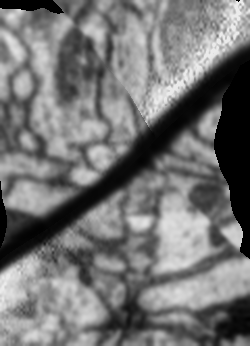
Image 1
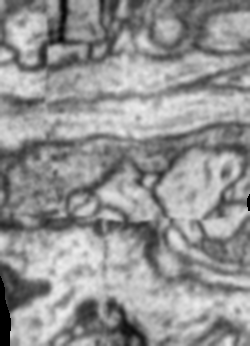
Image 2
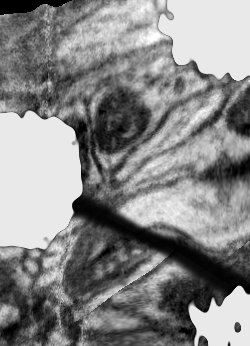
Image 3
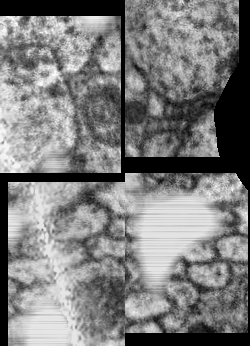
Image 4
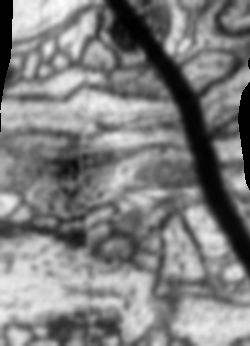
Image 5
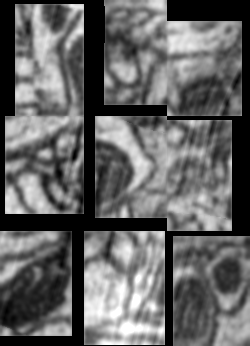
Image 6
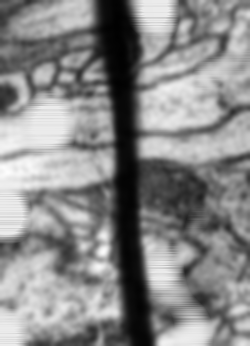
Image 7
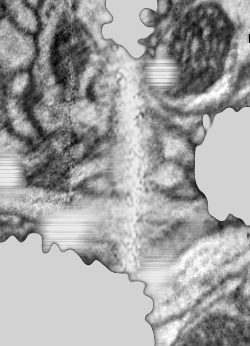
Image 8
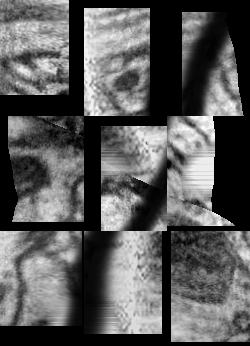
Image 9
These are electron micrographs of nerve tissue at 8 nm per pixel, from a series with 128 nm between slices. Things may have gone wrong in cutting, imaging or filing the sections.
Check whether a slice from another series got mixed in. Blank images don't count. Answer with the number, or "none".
4

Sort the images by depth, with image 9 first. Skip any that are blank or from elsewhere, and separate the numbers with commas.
9, 6, 3, 7, 5, 2, 1, 8

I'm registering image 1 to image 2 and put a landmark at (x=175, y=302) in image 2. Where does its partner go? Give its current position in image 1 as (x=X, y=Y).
(x=102, y=329)

